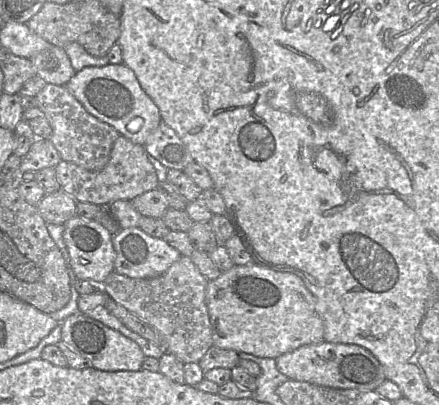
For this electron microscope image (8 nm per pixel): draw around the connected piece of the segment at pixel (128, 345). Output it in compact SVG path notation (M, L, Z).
M76 312L61 322L61 340L83 356L89 365L104 371L138 371L142 369L145 355L140 346L119 331Z

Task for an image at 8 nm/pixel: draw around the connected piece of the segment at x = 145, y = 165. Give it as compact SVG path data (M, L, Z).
M119 135L113 143L109 161L103 169L90 171L62 160L56 166L56 174L60 189L77 202L89 202L100 207L108 207L117 200L131 201L143 193L155 189L158 184L156 170L149 161L144 146L133 143L123 135Z

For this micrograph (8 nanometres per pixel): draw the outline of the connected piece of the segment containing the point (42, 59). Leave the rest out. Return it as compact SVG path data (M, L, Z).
M51 45L29 58L38 76L47 84L66 85L76 73L62 46Z

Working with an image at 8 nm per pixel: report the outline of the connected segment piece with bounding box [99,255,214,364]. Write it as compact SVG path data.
M181 255L166 272L157 277L131 278L119 274L114 270L99 287L108 297L153 326L162 339L162 349L164 353L173 354L186 364L198 363L214 344L210 316L206 304L206 288L208 282L207 278L200 273L190 257Z

